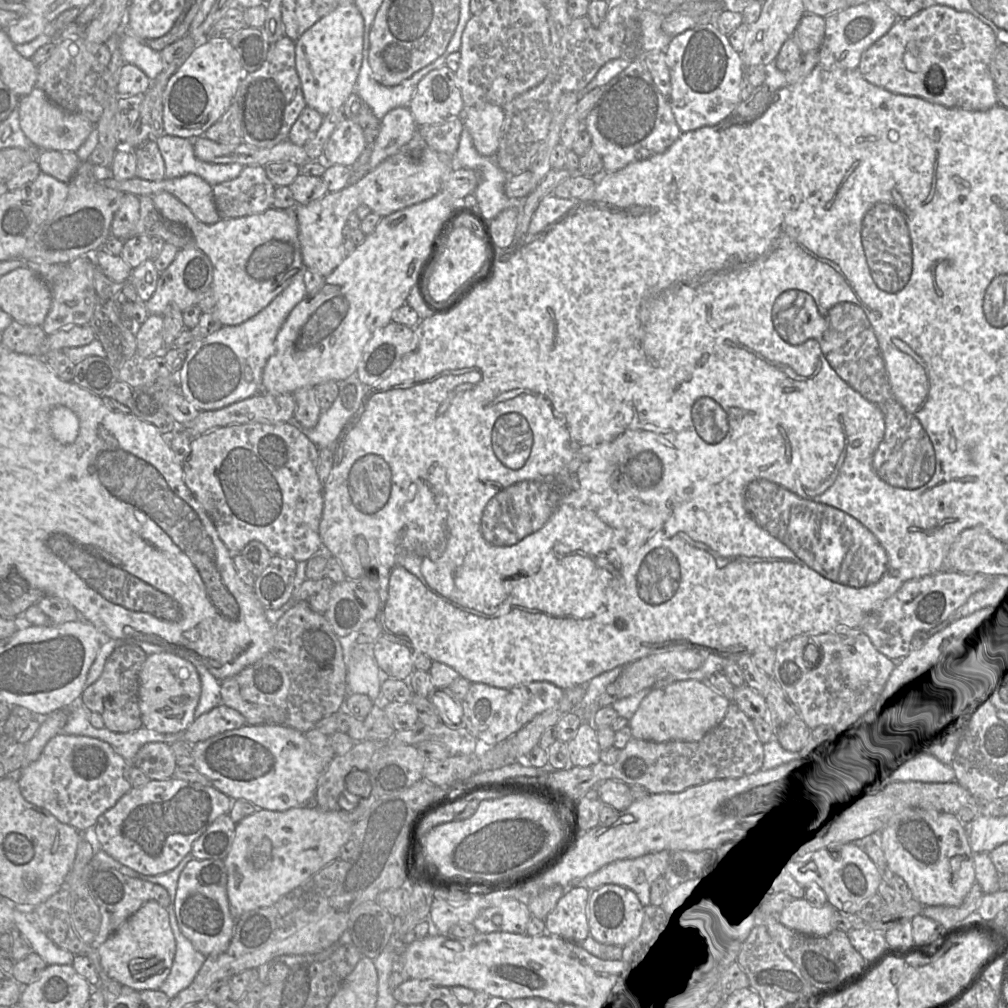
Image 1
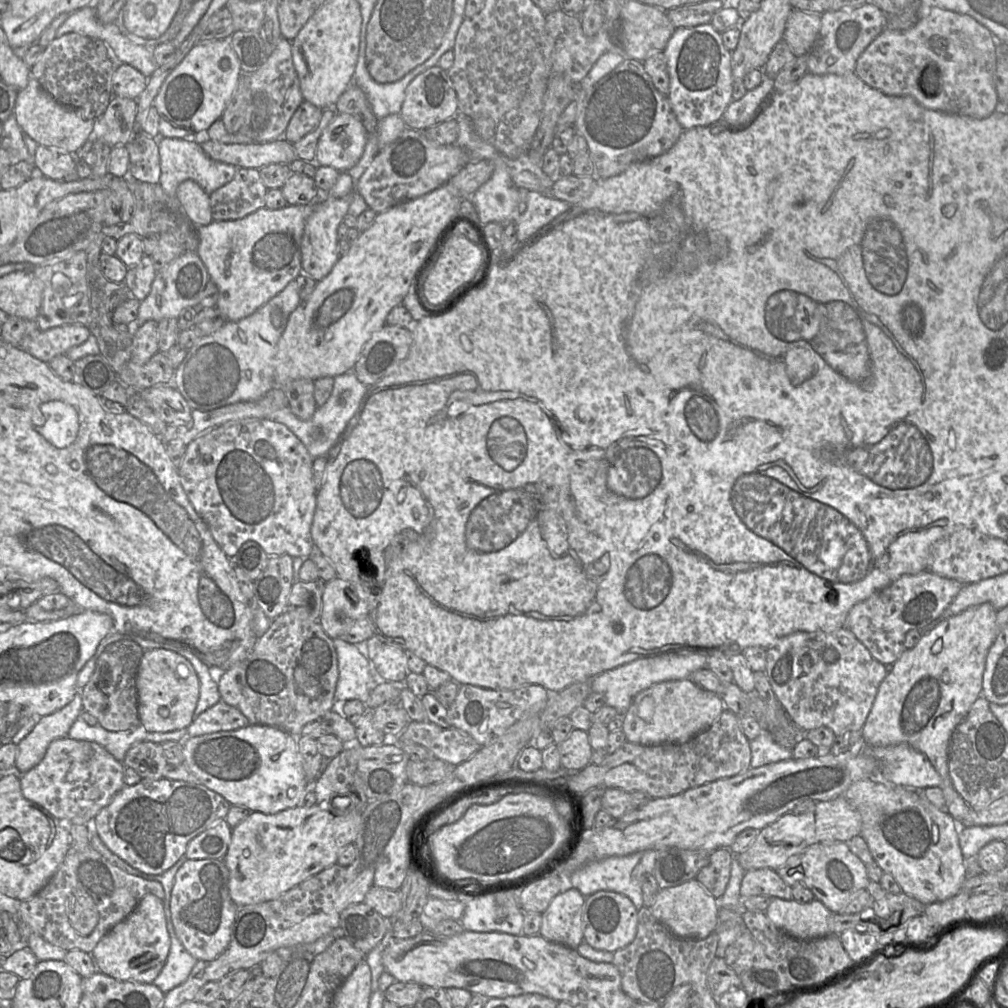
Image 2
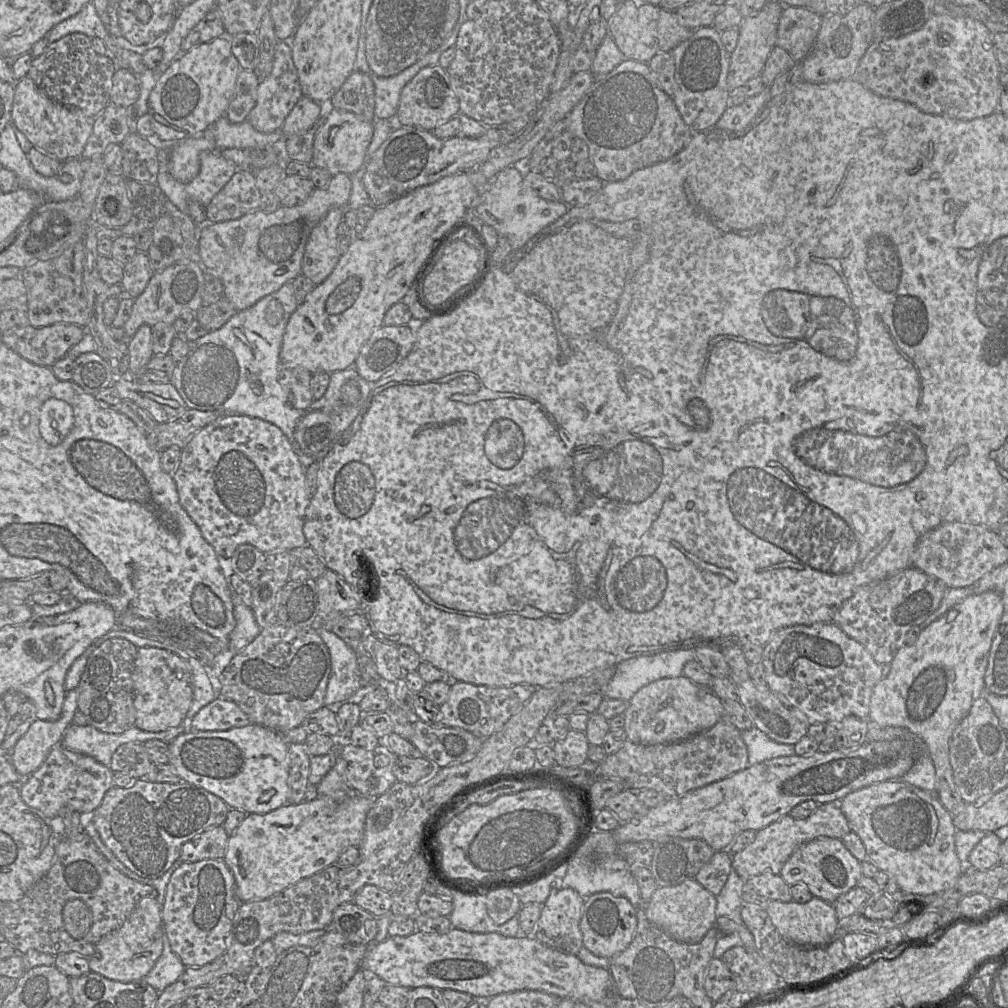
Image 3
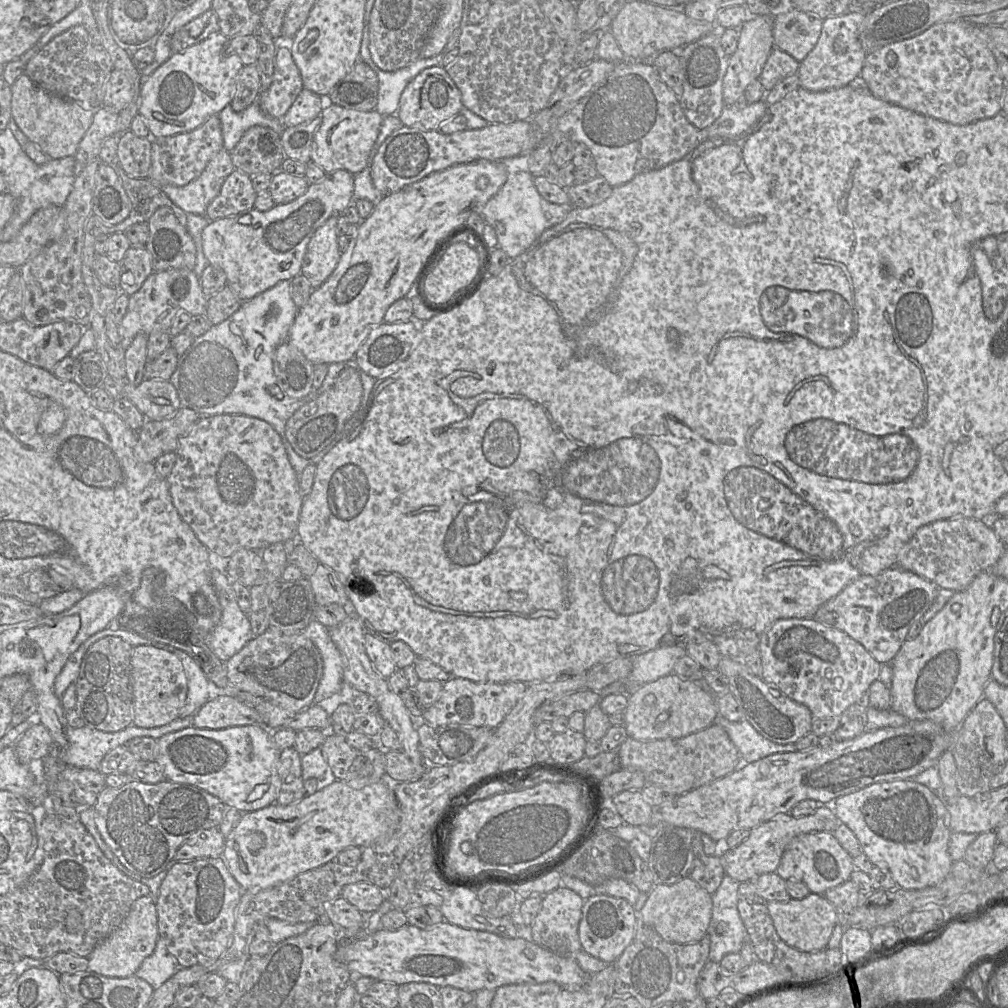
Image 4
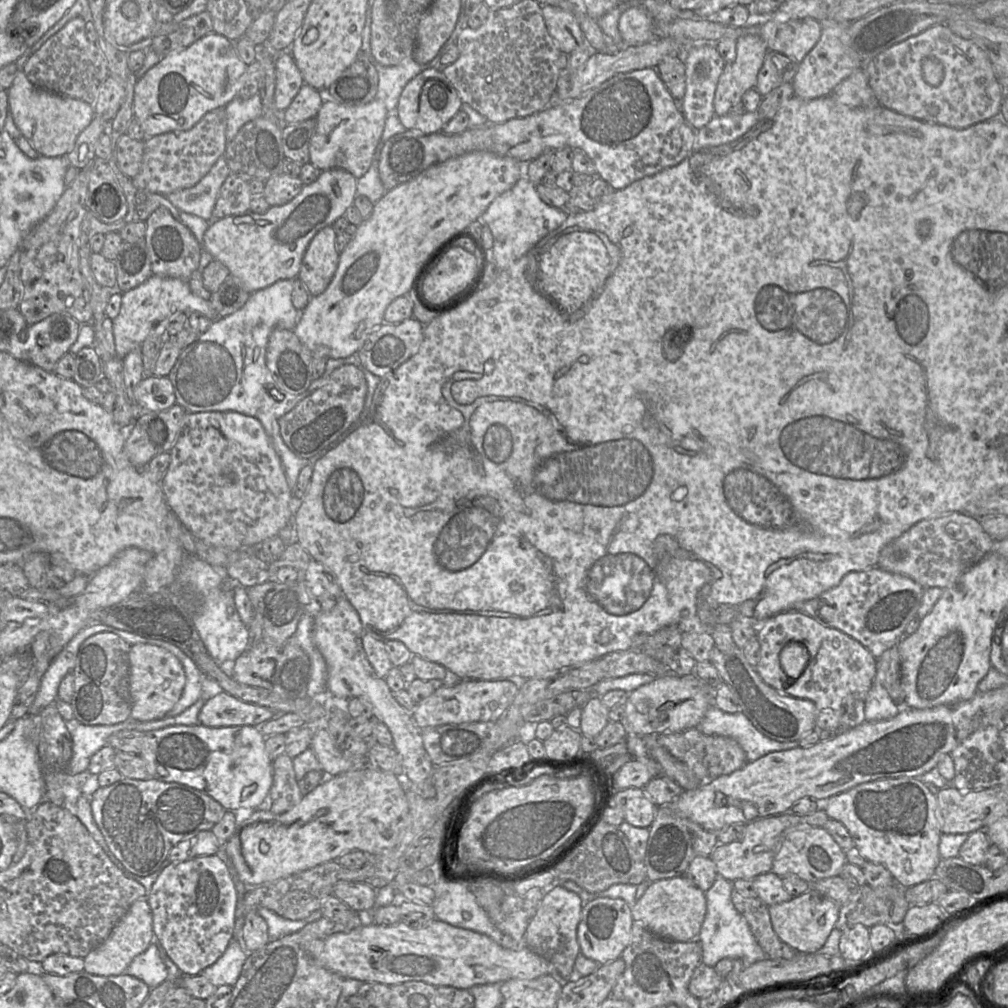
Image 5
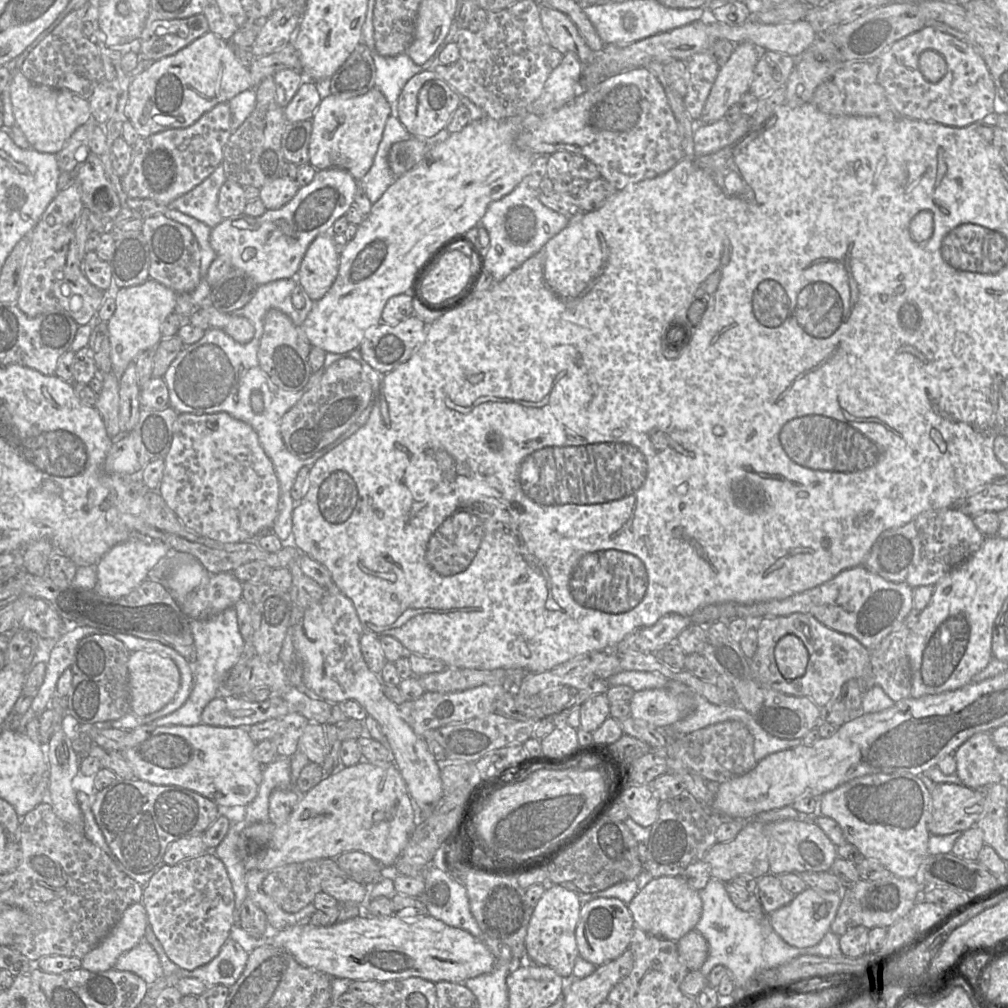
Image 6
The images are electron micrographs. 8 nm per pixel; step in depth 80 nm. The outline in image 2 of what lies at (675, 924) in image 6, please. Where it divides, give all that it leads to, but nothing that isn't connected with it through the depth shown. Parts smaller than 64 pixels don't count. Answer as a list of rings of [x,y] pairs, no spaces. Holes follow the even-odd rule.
[[[696,878],[678,886],[660,889],[650,911],[672,934],[682,939],[705,939],[718,925],[718,900]]]

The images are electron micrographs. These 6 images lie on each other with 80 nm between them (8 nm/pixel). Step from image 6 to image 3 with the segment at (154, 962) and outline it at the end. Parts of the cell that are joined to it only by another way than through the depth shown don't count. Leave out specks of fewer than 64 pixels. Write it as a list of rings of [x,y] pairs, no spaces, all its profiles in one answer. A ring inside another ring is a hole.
[[[163,934],[163,951],[154,967],[142,981],[161,993],[176,982],[184,973],[186,967],[172,951],[167,935]]]

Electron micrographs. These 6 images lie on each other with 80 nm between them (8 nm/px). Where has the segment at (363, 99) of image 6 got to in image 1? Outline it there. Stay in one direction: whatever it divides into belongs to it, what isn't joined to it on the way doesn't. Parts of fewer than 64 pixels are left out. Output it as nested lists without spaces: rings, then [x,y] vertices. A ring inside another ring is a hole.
[[[346,118],[325,143],[322,160],[327,165],[352,167],[366,147],[367,142],[360,126]]]

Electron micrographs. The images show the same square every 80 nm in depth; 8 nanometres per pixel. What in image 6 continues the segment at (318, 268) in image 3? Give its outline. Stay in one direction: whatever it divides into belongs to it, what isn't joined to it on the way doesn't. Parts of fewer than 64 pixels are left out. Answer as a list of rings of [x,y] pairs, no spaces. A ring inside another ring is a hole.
[[[331,232],[320,234],[309,245],[296,274],[296,281],[313,302],[321,299],[334,283],[339,258]]]

